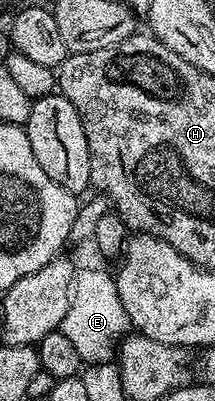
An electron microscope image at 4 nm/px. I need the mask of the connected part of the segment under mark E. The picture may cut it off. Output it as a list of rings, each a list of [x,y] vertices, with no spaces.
[[[93,267],[78,268],[72,285],[69,311],[66,312],[59,332],[72,340],[84,364],[106,364],[116,354],[116,343],[130,330],[128,315],[117,293],[114,276]]]

